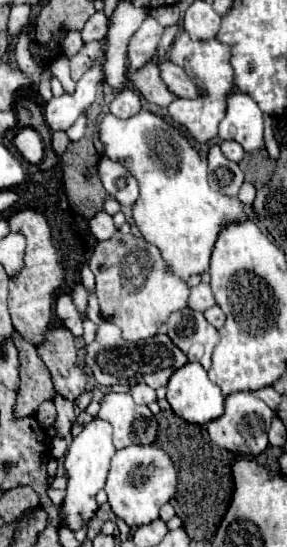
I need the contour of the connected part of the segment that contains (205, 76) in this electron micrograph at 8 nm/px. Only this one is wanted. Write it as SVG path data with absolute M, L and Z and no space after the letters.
M181 32L181 36L171 46L169 58L171 58L173 64L183 66L197 86L203 86L207 90L207 94L203 98L195 98L195 100L179 98L179 100L171 102L169 104L171 120L177 122L179 126L183 126L197 142L213 140L217 136L217 126L223 118L223 110L225 110L225 104L227 104L227 94L231 94L231 90L233 90L233 70L231 70L231 64L229 64L231 50L227 50L227 46L223 46L215 38L195 42L195 40L189 38L187 32Z

